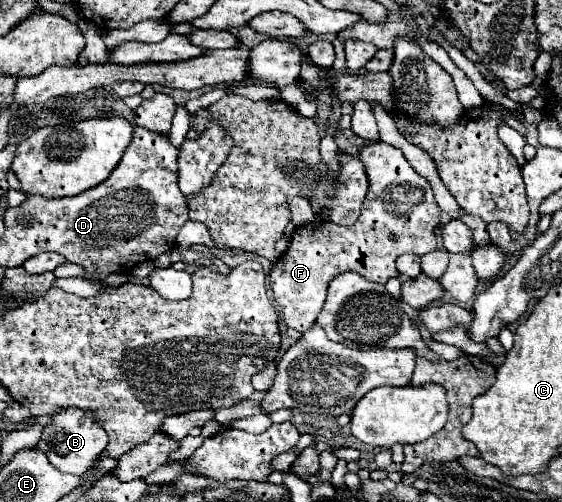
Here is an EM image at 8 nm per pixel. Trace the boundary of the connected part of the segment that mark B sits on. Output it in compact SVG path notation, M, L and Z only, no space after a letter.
M62 409L58 415L52 417L52 425L44 427L44 433L38 441L38 447L46 453L50 463L62 473L72 475L84 475L88 469L92 469L98 455L106 449L106 445L108 445L106 431L92 419L92 415L86 415L82 409Z

